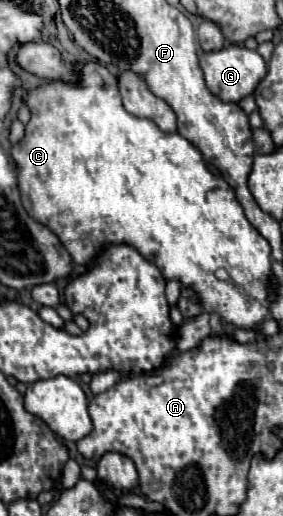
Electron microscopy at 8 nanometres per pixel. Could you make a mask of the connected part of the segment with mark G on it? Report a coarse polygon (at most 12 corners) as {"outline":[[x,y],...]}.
{"outline":[[243,45],[197,51],[223,101],[253,93],[265,61]]}

